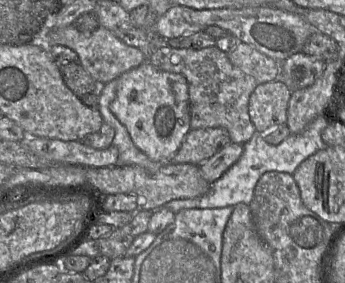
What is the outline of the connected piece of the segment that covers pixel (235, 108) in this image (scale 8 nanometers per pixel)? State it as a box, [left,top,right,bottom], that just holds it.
[149,45,256,144]

